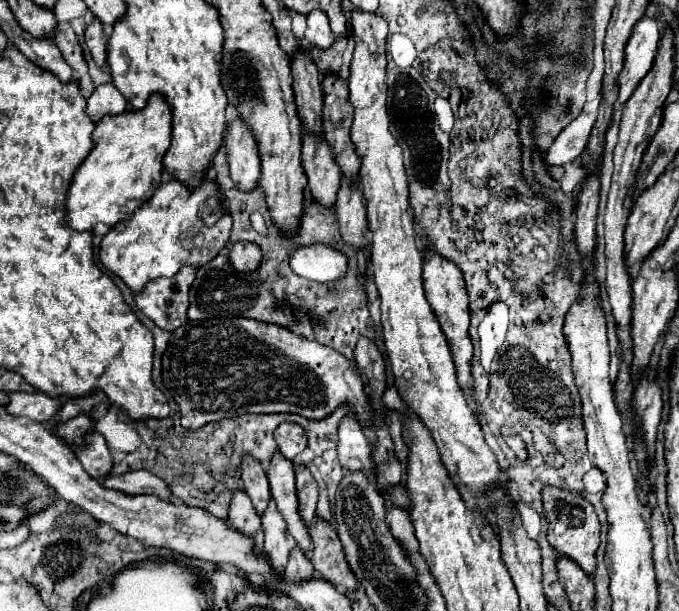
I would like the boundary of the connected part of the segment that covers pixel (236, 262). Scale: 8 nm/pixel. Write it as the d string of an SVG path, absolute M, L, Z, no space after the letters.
M234 242L228 254L228 260L232 266L240 272L252 272L260 266L262 250L252 242Z

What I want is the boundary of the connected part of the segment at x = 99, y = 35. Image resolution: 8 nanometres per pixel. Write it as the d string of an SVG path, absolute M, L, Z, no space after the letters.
M94 18L88 26L86 26L86 32L84 32L84 40L86 40L86 46L90 48L92 52L92 58L98 66L104 66L106 62L106 34L102 32L102 22L98 18Z

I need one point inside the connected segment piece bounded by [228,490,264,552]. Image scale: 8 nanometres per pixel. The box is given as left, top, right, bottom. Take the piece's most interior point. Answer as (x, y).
(242, 516)

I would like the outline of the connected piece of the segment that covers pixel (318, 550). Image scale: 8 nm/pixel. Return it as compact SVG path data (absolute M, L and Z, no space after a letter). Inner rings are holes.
M316 516L316 524L310 528L310 536L314 542L314 552L310 558L314 570L318 570L324 580L332 582L338 588L356 590L358 582L344 558L344 550L338 540L336 528L324 522L324 518Z

